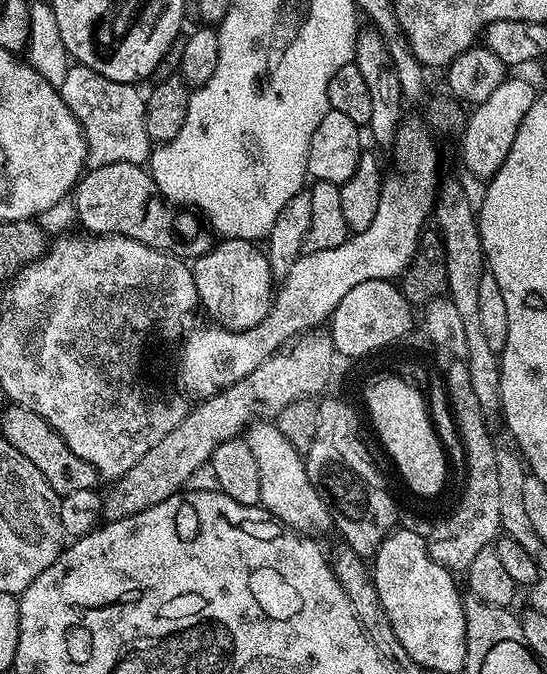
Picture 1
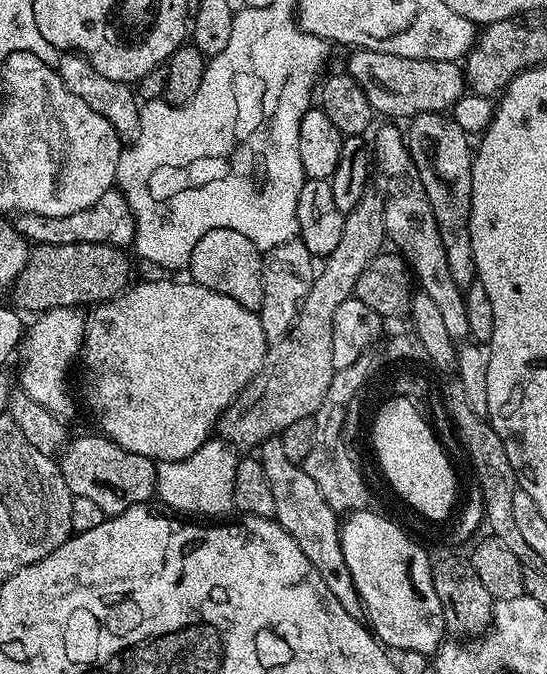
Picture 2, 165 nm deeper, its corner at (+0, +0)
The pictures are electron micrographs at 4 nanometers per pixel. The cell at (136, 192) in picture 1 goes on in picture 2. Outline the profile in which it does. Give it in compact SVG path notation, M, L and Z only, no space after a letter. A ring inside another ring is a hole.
M113 190L102 194L94 206L86 210L78 210L74 214L65 216L43 216L42 214L19 213L15 217L14 227L19 236L33 245L53 244L54 246L66 246L78 242L94 242L95 244L115 244L128 246L136 239L136 223L132 217L132 211L128 205L128 199L123 192Z

